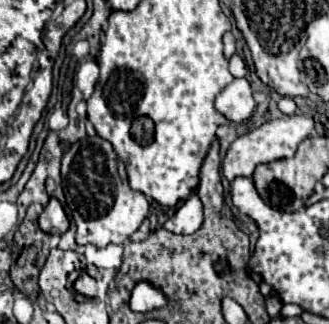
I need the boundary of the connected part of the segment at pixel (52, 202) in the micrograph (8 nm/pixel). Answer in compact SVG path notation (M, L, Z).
M55 197L49 199L47 207L39 215L39 227L41 227L41 231L45 231L49 235L63 235L69 229L69 219L67 219L61 203Z

